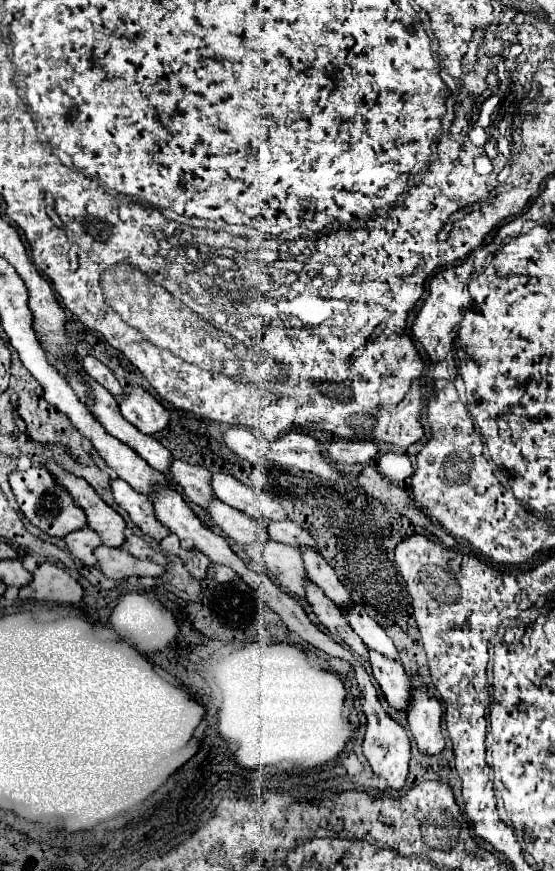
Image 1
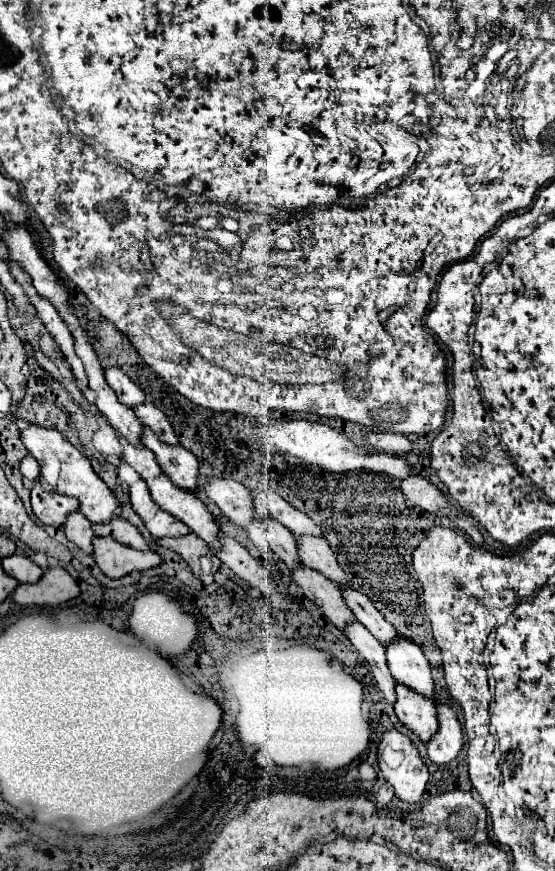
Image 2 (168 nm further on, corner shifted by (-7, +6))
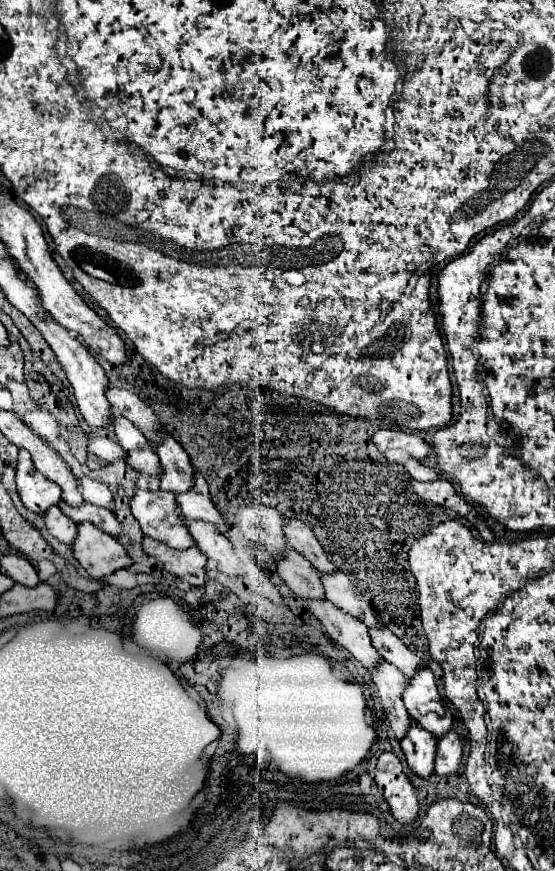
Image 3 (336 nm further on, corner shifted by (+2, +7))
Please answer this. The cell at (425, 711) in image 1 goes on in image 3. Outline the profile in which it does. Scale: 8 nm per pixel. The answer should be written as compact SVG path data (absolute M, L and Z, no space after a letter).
M451 729L443 739L437 739L437 757L435 757L435 773L437 775L451 775L459 769L461 763L461 741L457 733Z

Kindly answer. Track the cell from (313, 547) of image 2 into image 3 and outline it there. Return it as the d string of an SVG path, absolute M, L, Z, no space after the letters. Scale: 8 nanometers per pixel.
M345 573L335 575L321 575L321 583L325 589L325 597L345 613L361 619L367 627L381 627L377 617L373 615L373 609L363 601L363 595L359 589L349 581Z

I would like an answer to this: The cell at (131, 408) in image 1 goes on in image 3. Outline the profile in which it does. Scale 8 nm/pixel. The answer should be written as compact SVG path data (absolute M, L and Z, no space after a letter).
M159 431L161 441L155 447L155 453L159 455L163 475L161 479L161 489L171 491L171 493L185 493L193 487L193 467L189 461L187 451L165 431Z

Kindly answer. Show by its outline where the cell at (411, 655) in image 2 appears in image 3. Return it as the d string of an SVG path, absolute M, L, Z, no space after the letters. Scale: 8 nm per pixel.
M417 667L415 675L405 679L403 703L409 715L435 737L445 735L453 725L453 715L443 703L429 667Z

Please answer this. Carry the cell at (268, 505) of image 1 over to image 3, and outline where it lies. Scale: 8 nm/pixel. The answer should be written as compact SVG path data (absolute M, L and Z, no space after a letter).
M285 517L287 523L283 525L283 533L287 535L287 543L299 551L305 559L309 559L309 563L321 571L321 573L331 573L337 571L335 565L327 559L323 547L319 545L319 541L315 539L311 527L307 527L303 521L293 519L293 517Z

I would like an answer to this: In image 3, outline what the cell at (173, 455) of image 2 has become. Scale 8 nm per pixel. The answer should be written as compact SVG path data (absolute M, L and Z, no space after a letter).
M195 471L195 475L193 475L193 487L191 487L191 491L179 493L177 495L177 503L179 503L179 511L181 511L183 517L209 521L209 523L217 525L217 529L223 535L227 535L227 527L223 523L223 517L219 515L219 511L211 503L207 481L203 479L203 475L199 471Z

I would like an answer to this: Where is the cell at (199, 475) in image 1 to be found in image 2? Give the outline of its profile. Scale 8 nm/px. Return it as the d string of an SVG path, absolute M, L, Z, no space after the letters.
M210 478L206 480L206 492L210 500L222 510L222 514L228 516L234 524L244 528L256 518L252 510L254 508L252 494L240 482L226 478Z

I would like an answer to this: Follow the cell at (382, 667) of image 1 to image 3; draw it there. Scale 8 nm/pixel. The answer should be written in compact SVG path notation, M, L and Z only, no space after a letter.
M411 719L411 729L409 729L409 733L399 743L401 743L401 749L405 753L405 759L407 759L409 767L417 775L427 777L427 775L433 773L437 739L429 731L423 731L423 727L419 727Z

